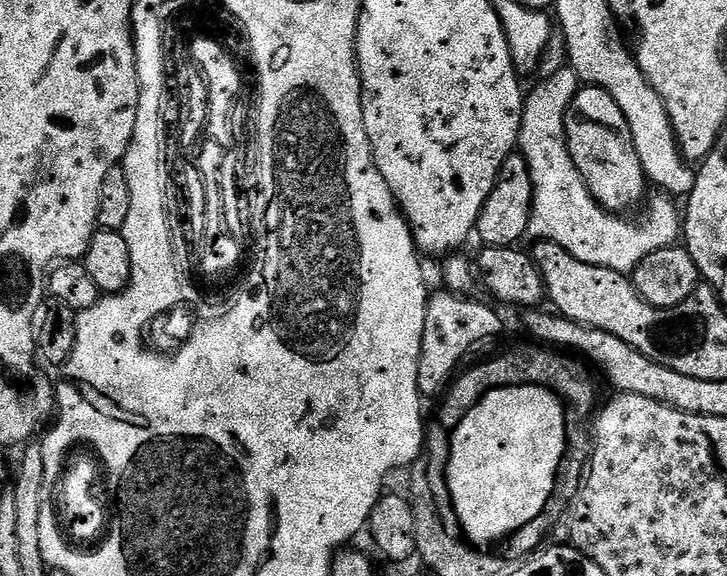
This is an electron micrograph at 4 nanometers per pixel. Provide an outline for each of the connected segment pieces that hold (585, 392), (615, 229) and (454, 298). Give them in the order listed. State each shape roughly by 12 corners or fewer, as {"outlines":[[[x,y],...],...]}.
{"outlines":[[[548,346],[516,348],[461,371],[438,423],[456,428],[484,395],[550,390],[568,420],[560,492],[592,463],[596,384],[589,365]],[[565,66],[524,101],[518,145],[534,182],[528,236],[632,274],[681,239],[656,194],[627,224],[590,194],[564,115]],[[429,295],[421,397],[439,397],[460,359],[504,328],[480,300]]]}

